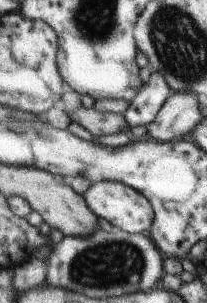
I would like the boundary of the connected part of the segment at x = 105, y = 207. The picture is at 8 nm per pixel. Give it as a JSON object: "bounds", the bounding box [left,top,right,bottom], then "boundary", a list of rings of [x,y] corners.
{"bounds":[82,181,154,234],"boundary":[[[97,181],[90,183],[82,196],[91,212],[94,212],[107,227],[121,229],[131,234],[147,234],[153,226],[154,210],[149,200],[131,186],[117,181]]]}

